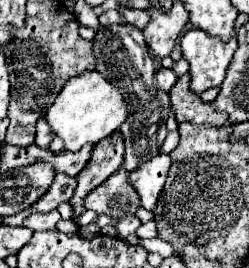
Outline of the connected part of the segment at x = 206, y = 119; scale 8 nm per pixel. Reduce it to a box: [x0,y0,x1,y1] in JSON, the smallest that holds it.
[170,75,228,127]

